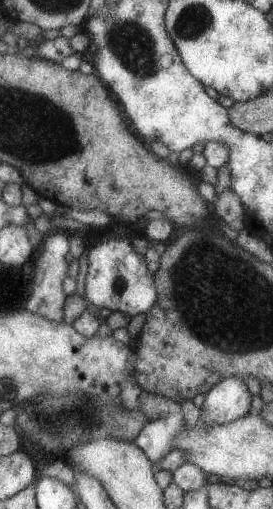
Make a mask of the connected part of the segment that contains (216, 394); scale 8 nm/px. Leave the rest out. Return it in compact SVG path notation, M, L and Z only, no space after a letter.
M238 376L224 378L205 394L200 420L210 424L228 424L252 412L254 396Z

